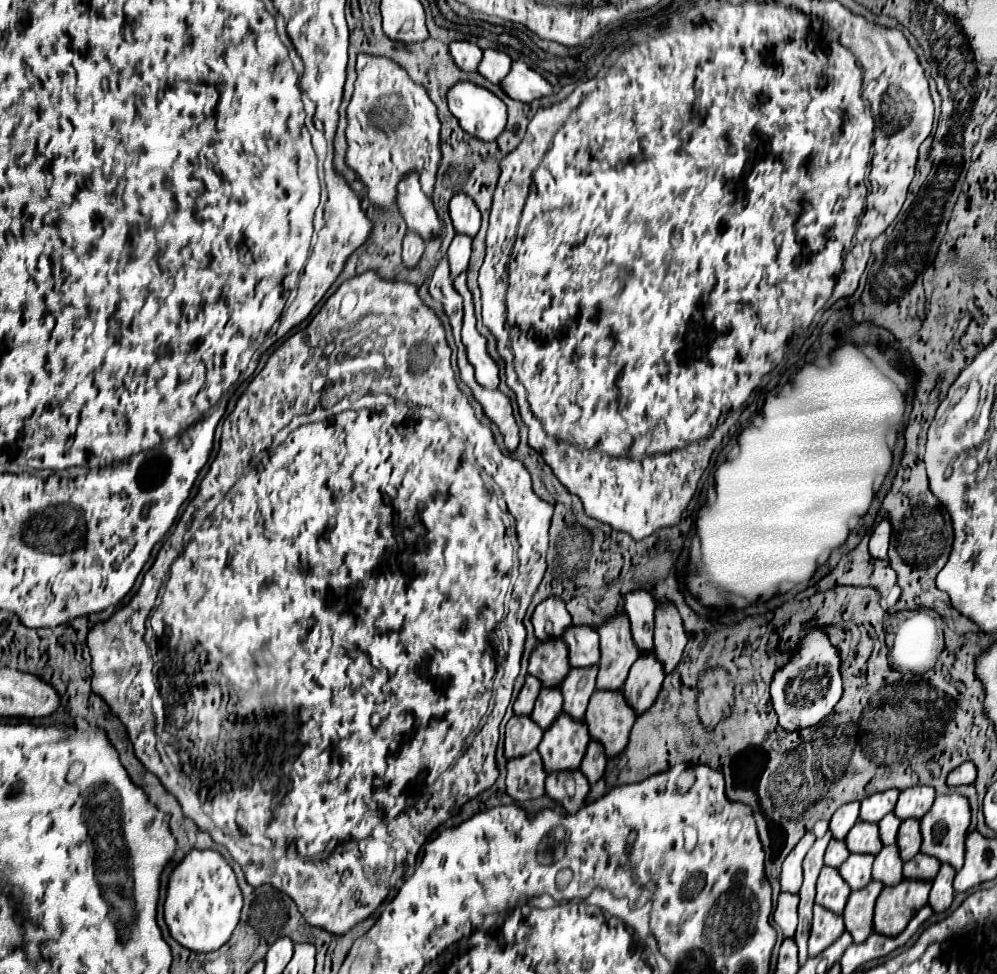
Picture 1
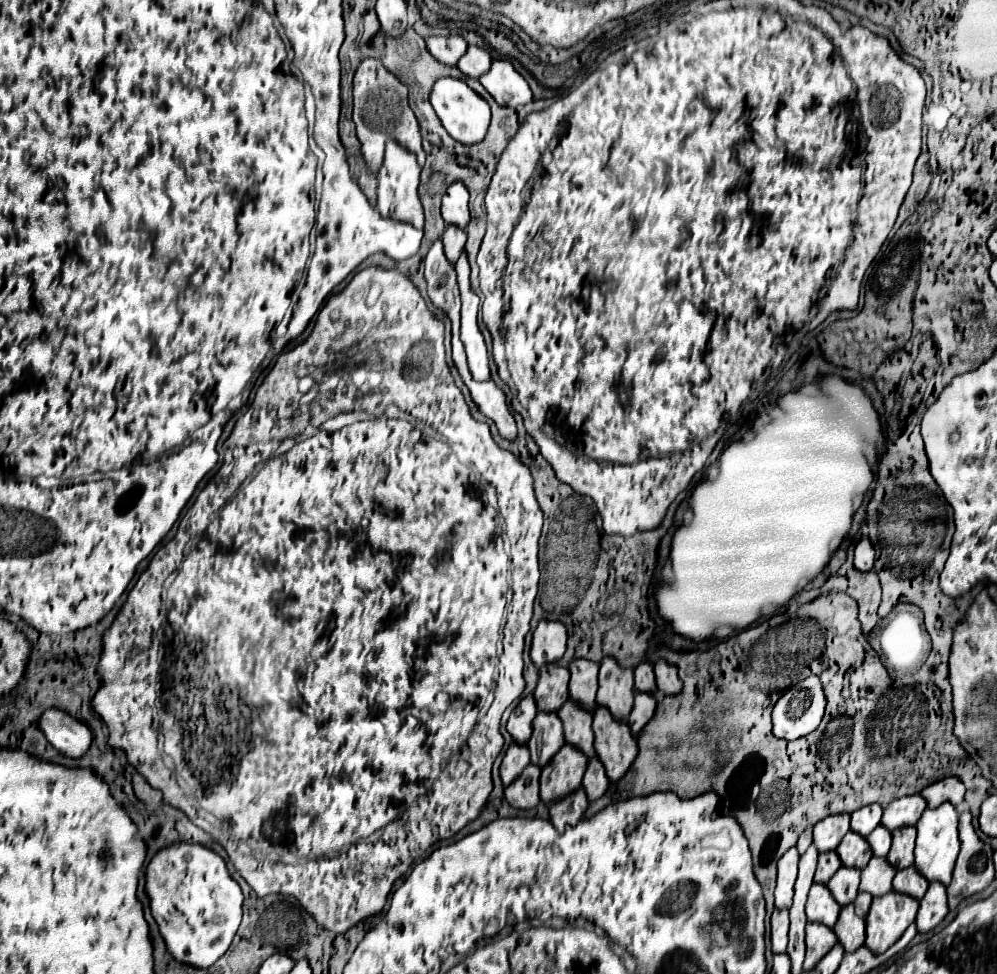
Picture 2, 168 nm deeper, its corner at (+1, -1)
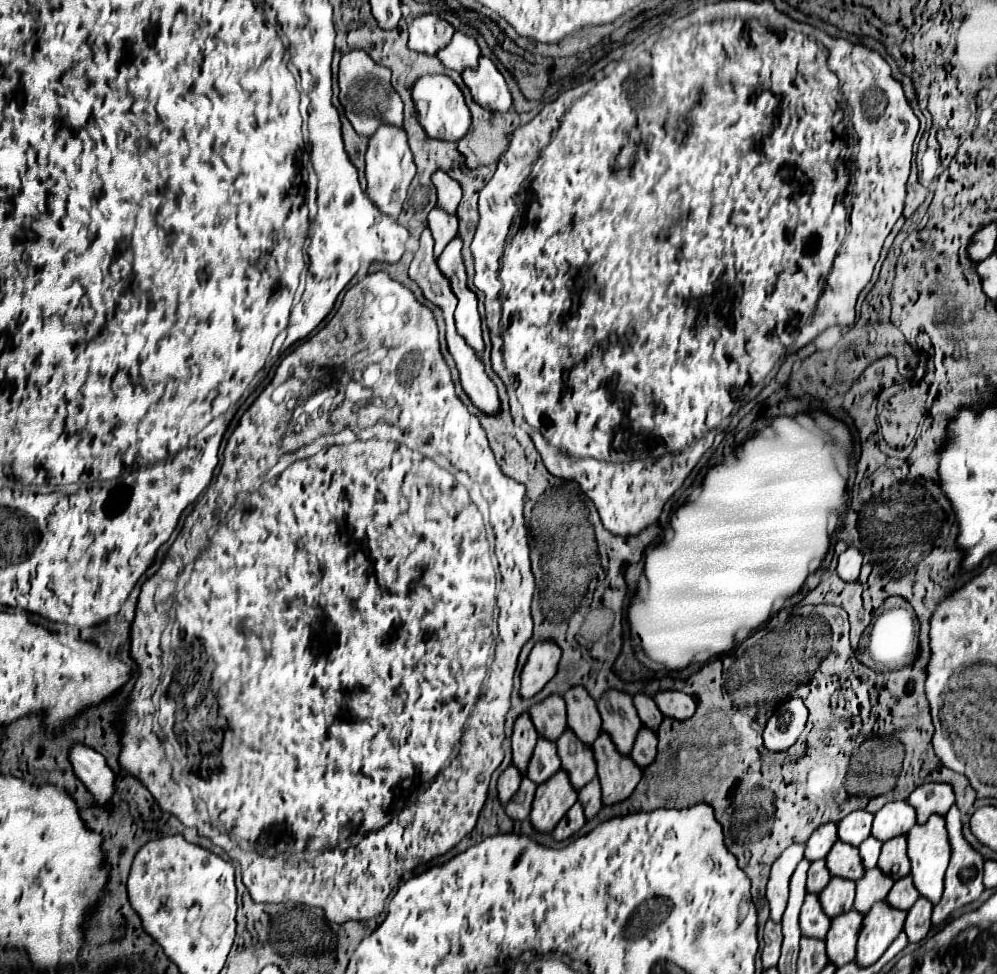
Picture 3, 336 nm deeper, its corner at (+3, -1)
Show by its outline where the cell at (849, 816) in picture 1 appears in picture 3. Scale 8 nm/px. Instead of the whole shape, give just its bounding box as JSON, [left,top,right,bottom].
[804,823,838,861]

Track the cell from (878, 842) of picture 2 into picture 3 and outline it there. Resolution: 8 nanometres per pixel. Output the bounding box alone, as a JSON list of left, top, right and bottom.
[860,837,884,869]

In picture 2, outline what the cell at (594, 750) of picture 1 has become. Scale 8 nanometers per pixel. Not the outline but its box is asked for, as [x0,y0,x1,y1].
[582,757,608,801]

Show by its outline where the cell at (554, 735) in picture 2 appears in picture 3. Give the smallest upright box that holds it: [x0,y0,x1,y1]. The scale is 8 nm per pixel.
[526,737,560,785]

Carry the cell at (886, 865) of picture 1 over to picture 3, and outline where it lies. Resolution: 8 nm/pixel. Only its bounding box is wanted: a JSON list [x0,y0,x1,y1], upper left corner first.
[854,867,894,913]

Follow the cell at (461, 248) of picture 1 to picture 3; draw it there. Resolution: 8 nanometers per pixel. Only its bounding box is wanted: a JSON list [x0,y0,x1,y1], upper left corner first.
[428,207,458,257]

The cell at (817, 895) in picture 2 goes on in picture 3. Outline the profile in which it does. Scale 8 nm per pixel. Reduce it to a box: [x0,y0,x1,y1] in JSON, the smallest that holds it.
[800,893,830,939]

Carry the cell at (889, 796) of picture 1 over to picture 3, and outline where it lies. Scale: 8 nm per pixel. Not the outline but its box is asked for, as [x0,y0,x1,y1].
[838,811,874,847]

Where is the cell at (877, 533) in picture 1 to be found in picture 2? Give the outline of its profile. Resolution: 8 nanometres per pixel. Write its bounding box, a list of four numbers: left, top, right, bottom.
[854,537,874,571]

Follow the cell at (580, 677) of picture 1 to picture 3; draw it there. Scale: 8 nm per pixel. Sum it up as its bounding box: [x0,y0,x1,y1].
[556,727,596,789]

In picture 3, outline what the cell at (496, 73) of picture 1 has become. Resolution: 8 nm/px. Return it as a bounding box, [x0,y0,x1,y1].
[436,31,480,73]

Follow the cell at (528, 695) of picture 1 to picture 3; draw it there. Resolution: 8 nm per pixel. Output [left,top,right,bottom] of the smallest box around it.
[512,713,538,773]

